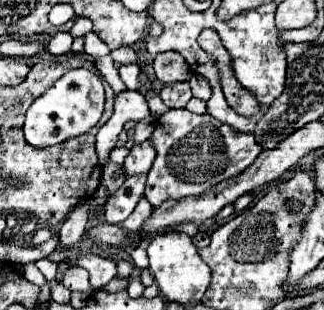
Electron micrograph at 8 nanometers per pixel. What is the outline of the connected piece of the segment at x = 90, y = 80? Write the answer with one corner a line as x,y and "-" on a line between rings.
72,69
62,75
42,97
38,97
26,111
24,135
32,147
52,147
72,137
88,133
104,113
102,81
88,69

